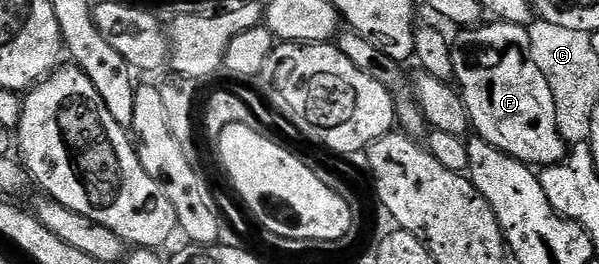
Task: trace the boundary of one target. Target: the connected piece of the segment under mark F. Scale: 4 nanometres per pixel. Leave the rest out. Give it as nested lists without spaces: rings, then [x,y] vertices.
[[[497,19],[489,23],[463,28],[450,46],[453,80],[466,104],[473,132],[531,167],[556,165],[566,157],[568,145],[557,131],[552,88],[530,58],[528,28]]]

